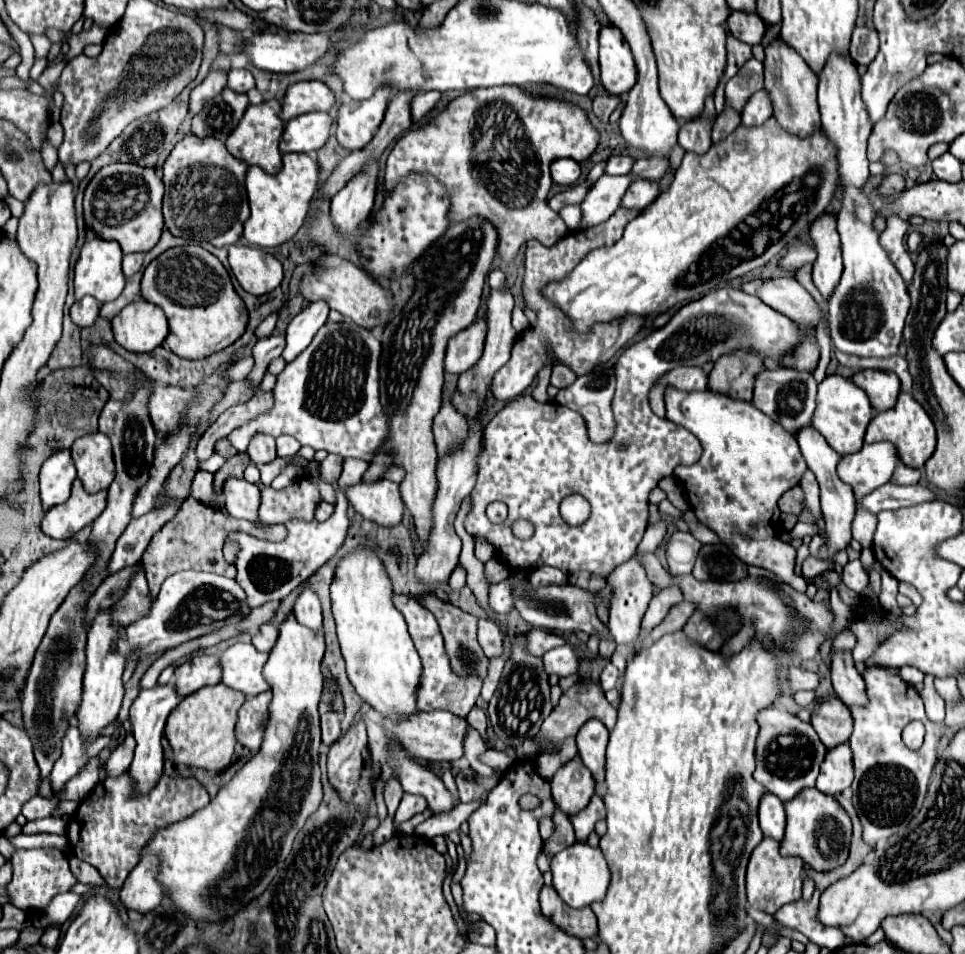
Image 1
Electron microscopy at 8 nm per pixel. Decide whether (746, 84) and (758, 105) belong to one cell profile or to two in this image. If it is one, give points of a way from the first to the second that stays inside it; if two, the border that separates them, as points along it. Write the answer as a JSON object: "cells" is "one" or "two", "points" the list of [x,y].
{"cells":"two","points":[[741,114],[744,112],[746,103],[748,103],[748,99],[751,99],[752,95],[757,94],[758,91],[761,91],[764,88]]}

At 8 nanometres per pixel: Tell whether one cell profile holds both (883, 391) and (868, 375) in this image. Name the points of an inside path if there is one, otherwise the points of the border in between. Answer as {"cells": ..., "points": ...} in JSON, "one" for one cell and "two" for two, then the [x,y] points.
{"cells":"one","points":[[873,385]]}

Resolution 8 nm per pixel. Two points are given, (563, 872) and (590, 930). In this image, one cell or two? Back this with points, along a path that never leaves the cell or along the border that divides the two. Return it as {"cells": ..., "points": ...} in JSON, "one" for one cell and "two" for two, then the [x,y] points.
{"cells":"two","points":[[552,885],[558,892],[558,895],[570,907],[579,909],[590,906]]}

